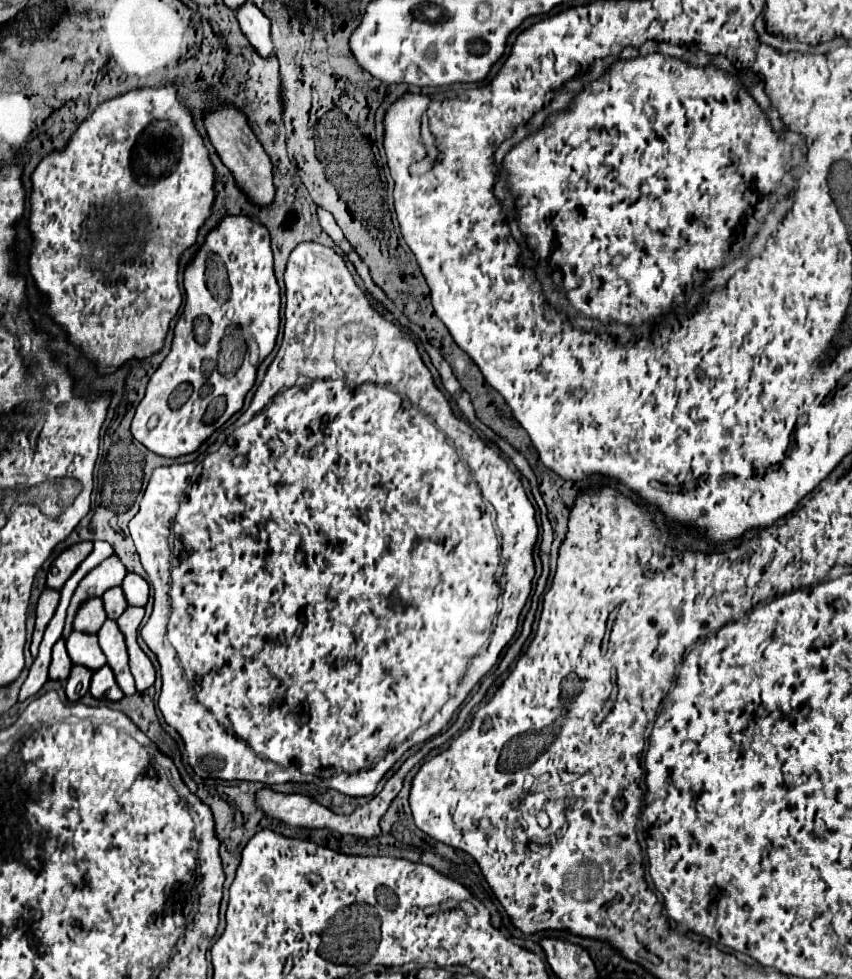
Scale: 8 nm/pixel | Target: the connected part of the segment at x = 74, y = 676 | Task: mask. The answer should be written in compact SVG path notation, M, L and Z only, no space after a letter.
M73 666L71 668L71 674L65 682L65 692L67 692L67 698L71 702L77 702L81 696L85 696L85 692L89 690L89 682L91 682L91 670L85 668L85 666Z

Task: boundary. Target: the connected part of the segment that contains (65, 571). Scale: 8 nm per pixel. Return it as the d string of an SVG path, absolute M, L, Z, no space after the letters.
M79 542L79 544L73 544L73 546L65 548L55 558L55 566L59 568L59 574L55 578L47 578L47 586L55 588L55 590L61 590L61 586L75 572L75 568L91 554L91 550L93 550L93 542Z

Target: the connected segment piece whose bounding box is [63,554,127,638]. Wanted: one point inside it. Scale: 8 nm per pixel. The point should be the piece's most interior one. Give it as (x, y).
(110, 572)

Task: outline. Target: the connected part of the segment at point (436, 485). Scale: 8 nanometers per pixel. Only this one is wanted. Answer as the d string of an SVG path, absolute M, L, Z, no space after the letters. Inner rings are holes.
M301 242L289 254L285 288L285 336L255 390L249 408L235 420L231 432L221 432L215 444L217 450L187 464L155 468L139 502L139 512L129 522L129 532L141 556L141 564L155 588L153 612L143 626L141 636L161 664L163 690L159 708L165 722L181 734L187 760L197 776L253 780L267 786L313 782L347 796L371 796L381 778L411 746L437 736L451 722L451 716L475 684L479 684L499 662L503 648L515 636L521 610L531 594L535 576L533 548L537 544L539 526L535 508L525 494L517 470L509 466L508 459L495 444L483 442L465 420L453 416L447 398L435 386L429 368L423 364L412 335L403 332L393 321L385 320L369 306L365 292L355 284L343 258L335 250L317 242ZM303 374L313 374L317 380L309 386L295 386ZM269 400L271 404L267 410L273 410L269 416L273 416L271 424L275 424L271 426L271 434L269 430L259 430L257 434L253 422L249 422L249 418L253 418L251 412L257 416L265 414L261 408L265 408Z

